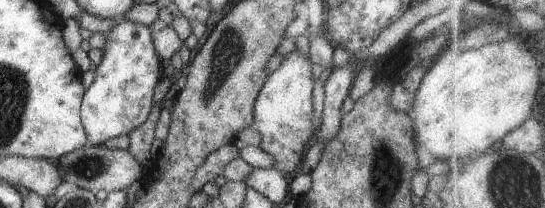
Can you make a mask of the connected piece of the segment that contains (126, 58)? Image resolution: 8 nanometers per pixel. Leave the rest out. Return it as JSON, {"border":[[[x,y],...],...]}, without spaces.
{"border":[[[121,18],[114,29],[108,34],[103,51],[103,60],[96,68],[96,76],[89,88],[84,90],[80,117],[84,131],[87,135],[87,146],[103,146],[110,138],[128,135],[140,124],[147,120],[154,106],[153,90],[157,82],[165,78],[162,72],[161,59],[155,52],[151,29],[142,24],[133,23]]]}

